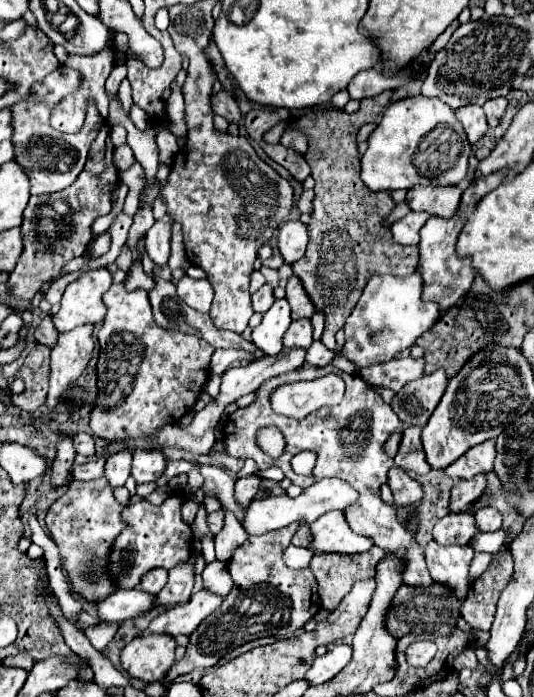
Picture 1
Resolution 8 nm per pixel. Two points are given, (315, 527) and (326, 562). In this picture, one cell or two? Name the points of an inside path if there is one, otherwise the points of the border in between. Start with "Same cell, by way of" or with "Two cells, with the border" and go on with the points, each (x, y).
Two cells, with the border (314, 554), (342, 553), (351, 556), (355, 553), (364, 553), (365, 551), (368, 551), (369, 549), (371, 549), (371, 547), (374, 546)

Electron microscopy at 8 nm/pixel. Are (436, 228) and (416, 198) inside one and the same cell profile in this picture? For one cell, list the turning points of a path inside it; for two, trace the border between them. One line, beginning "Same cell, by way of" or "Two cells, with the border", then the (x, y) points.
Two cells, with the border (429, 216), (437, 216), (444, 220), (451, 220), (451, 217), (454, 217), (456, 215), (456, 212), (458, 212), (462, 193)

